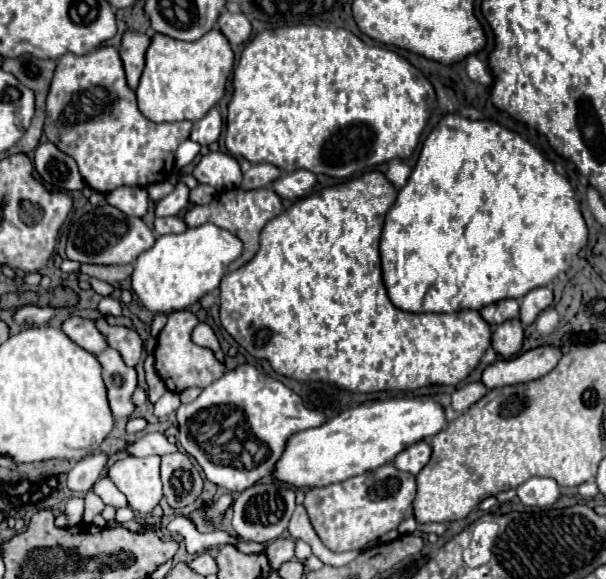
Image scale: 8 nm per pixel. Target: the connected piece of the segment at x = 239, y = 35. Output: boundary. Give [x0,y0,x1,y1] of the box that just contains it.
[218,10,252,46]

